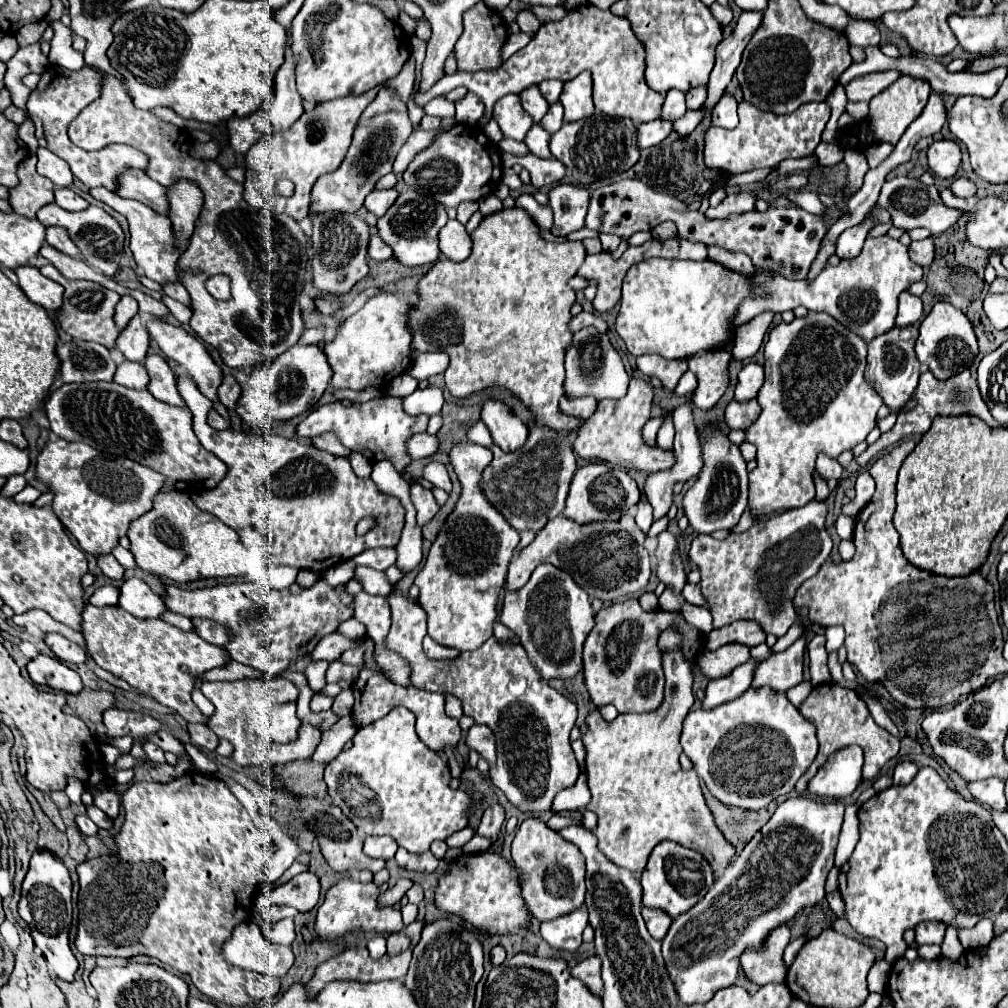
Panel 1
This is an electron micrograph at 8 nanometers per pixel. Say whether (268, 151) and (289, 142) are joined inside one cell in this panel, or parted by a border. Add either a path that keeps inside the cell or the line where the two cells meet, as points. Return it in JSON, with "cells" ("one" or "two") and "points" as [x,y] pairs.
{"cells":"one","points":[[278,143]]}

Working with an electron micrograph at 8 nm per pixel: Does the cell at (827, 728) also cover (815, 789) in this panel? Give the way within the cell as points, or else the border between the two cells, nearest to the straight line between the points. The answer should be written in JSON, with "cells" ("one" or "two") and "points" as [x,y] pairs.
{"cells":"two","points":[[806,792],[810,781],[816,776],[820,767],[830,758],[830,755],[848,745],[856,744],[863,749],[863,780]]}

